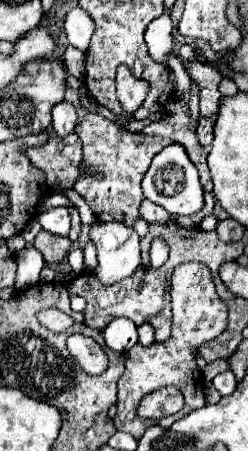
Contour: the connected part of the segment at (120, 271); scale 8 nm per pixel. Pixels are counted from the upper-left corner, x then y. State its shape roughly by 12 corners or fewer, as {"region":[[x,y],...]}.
{"region":[[94,222],[96,278],[112,286],[140,264],[138,234],[120,222]]}

